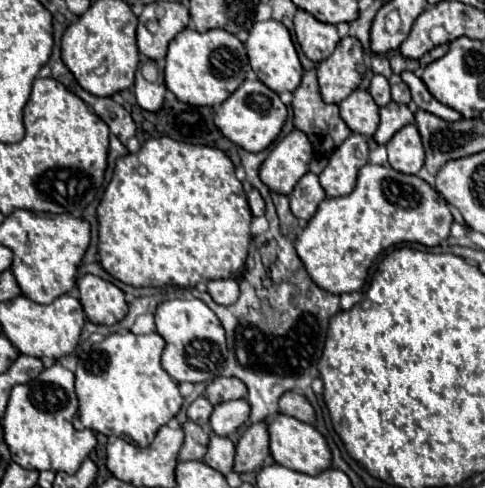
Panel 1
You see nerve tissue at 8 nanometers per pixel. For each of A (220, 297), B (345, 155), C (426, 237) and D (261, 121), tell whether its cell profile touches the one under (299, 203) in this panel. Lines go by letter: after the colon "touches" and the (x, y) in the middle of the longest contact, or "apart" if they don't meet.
A: apart
B: touches (321, 185)
C: touches (316, 209)
D: apart

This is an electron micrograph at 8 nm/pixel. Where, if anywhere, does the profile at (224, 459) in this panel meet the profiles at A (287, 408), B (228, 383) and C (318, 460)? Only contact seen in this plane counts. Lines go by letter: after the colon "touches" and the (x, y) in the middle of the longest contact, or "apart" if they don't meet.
A: apart
B: apart
C: apart

